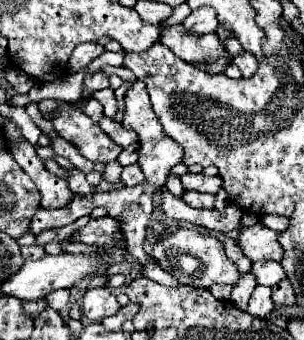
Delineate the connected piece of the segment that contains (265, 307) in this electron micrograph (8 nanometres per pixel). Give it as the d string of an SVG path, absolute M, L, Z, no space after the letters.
M256 286L254 292L252 292L252 296L250 296L248 312L252 316L256 316L256 318L264 318L274 308L270 294L272 294L272 288L268 288L268 286Z

